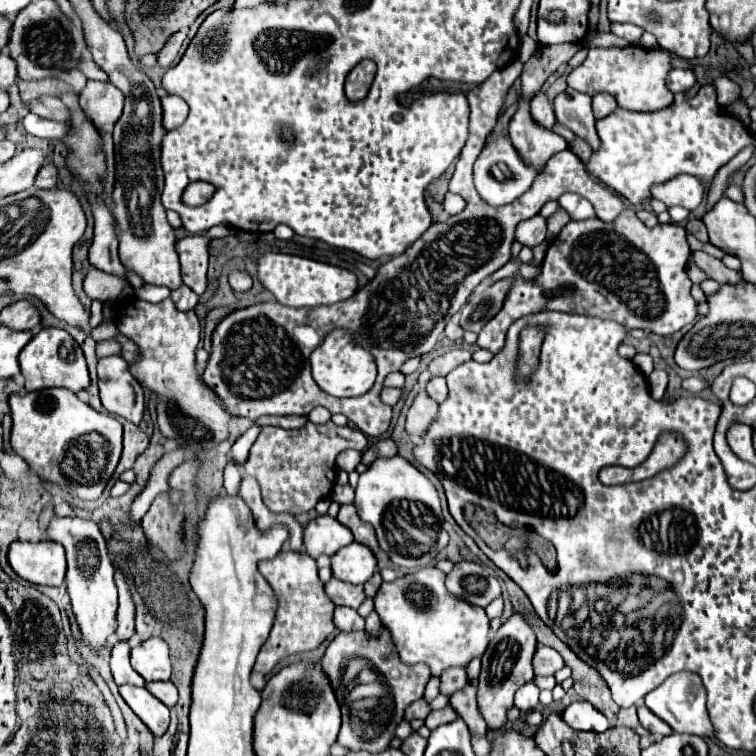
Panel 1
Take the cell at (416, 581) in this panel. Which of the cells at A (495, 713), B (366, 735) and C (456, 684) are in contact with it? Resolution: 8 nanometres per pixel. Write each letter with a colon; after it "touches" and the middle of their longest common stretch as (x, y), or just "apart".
A: touches (487, 646)
B: touches (398, 652)
C: touches (452, 666)

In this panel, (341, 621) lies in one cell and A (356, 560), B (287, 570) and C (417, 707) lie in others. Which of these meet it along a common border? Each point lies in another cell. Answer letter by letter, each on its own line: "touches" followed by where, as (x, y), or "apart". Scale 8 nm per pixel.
A: apart
B: touches (333, 619)
C: apart

